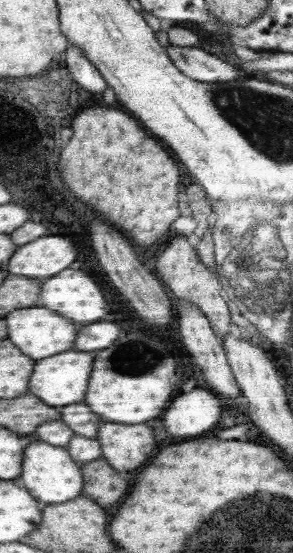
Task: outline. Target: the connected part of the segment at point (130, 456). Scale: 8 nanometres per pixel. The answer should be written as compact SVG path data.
M116 422L101 423L97 439L100 442L102 458L113 462L117 470L135 470L149 462L155 452L155 434L147 424L133 426Z

